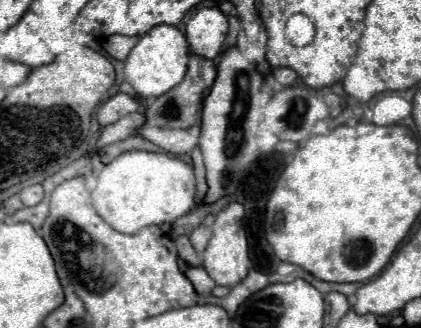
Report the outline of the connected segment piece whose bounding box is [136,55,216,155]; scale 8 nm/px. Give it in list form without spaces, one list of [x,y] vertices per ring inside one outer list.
[[[192,55],[188,63],[186,77],[180,85],[170,89],[168,93],[152,99],[144,107],[144,125],[138,127],[138,135],[144,139],[152,141],[154,145],[170,151],[170,153],[190,153],[198,145],[198,135],[200,135],[200,105],[204,99],[204,93],[212,87],[212,77],[216,77],[216,67],[214,61],[202,59]]]

